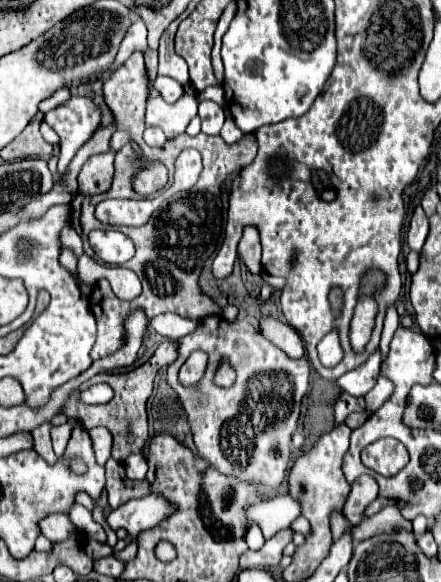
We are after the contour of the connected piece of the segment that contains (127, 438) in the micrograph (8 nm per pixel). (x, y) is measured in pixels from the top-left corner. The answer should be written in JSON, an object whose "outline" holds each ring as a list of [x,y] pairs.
{"outline":[[[163,341],[157,351],[153,353],[153,357],[143,363],[141,367],[137,369],[131,369],[127,373],[99,373],[95,375],[93,379],[89,379],[87,383],[83,383],[79,387],[79,391],[91,387],[91,385],[97,385],[97,383],[107,383],[111,389],[113,389],[113,399],[105,405],[83,405],[83,403],[77,403],[77,393],[71,393],[71,397],[65,401],[65,405],[61,407],[61,411],[65,413],[65,417],[69,419],[77,419],[85,429],[93,429],[93,427],[107,427],[111,433],[113,433],[113,459],[115,461],[125,461],[127,455],[131,453],[141,453],[145,443],[147,443],[147,411],[145,411],[145,403],[147,399],[151,397],[151,391],[153,391],[153,383],[155,383],[155,377],[157,373],[171,365],[173,361],[177,359],[177,343],[175,341]]]}

